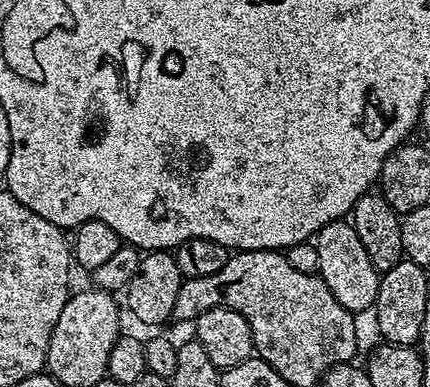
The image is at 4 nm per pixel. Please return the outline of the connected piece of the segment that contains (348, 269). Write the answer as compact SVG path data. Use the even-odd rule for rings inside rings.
M352 221L327 224L315 235L315 245L319 252L317 274L327 284L327 288L331 288L331 296L335 296L335 300L339 300L339 304L343 304L343 308L347 308L354 316L360 315L360 310L372 311L377 304L381 274L375 264L371 264Z

